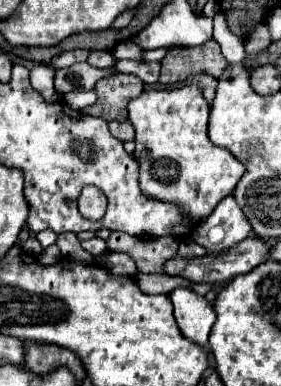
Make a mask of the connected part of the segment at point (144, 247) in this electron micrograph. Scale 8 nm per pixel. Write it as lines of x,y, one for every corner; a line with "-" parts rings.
113,232
107,240
109,250
129,254
135,260
139,272
147,272
147,274
165,274
163,262
175,256
177,246
179,246
179,240
173,236
163,236
151,242
143,242
129,234

